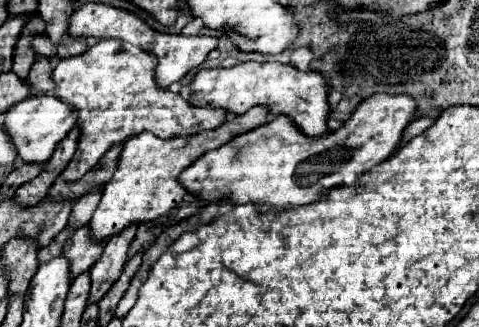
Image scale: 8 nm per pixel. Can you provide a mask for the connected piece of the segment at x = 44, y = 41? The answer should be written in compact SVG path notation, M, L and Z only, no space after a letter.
M37 34L37 36L33 38L31 46L33 46L35 52L41 54L41 56L55 56L55 54L59 54L59 44L53 44L47 34Z

